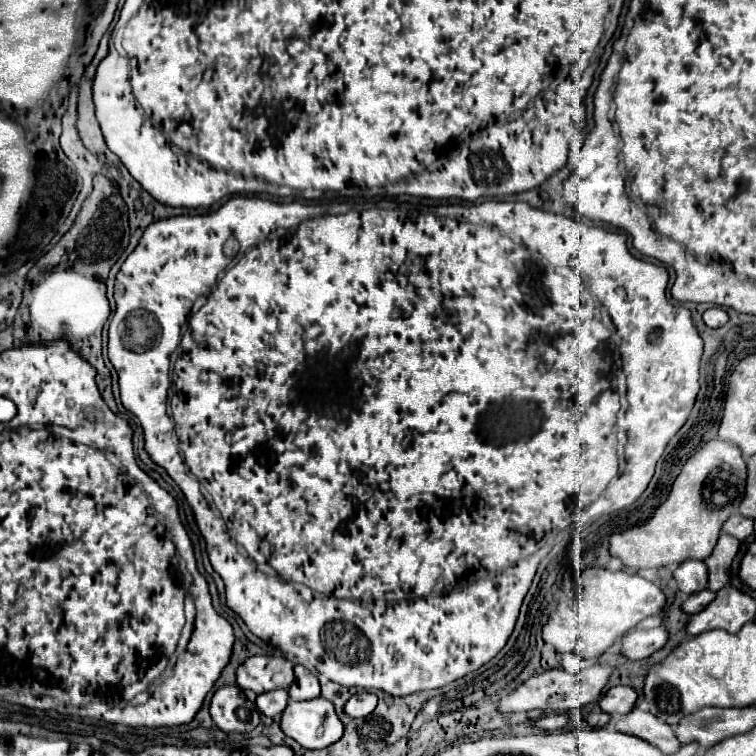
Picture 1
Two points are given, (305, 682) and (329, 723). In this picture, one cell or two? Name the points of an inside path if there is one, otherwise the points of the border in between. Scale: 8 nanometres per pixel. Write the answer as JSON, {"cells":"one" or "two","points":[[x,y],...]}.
{"cells":"two","points":[[290,700],[307,701],[313,700],[313,698],[318,698],[320,695]]}

